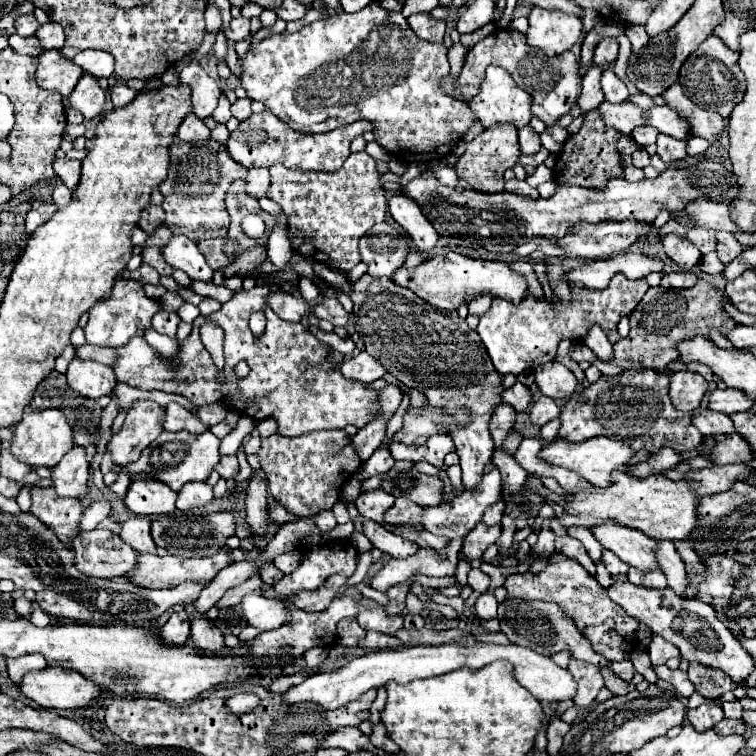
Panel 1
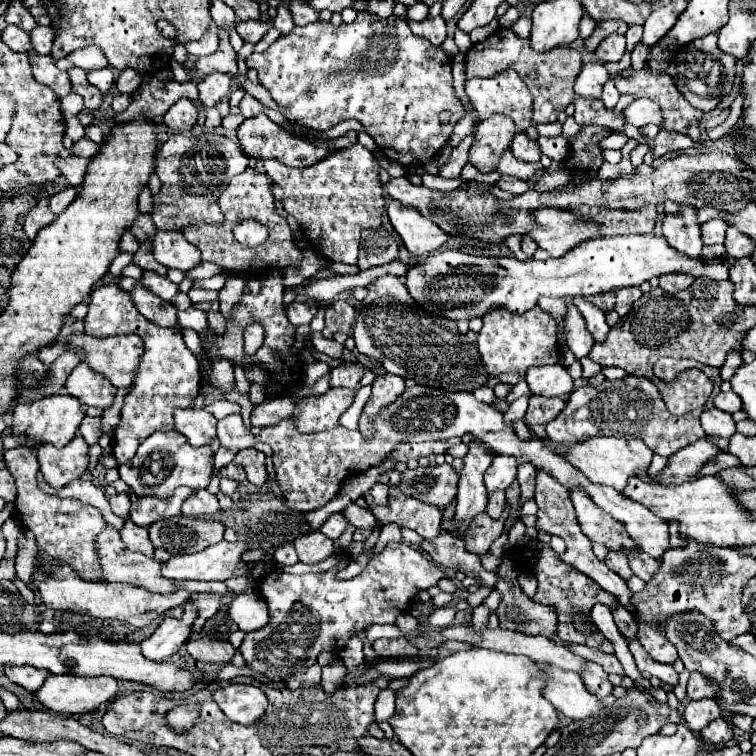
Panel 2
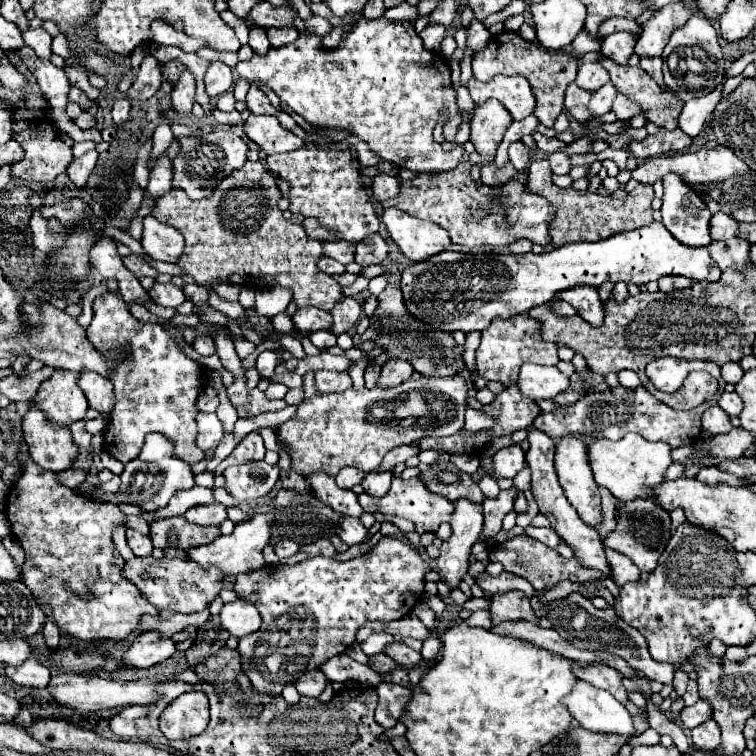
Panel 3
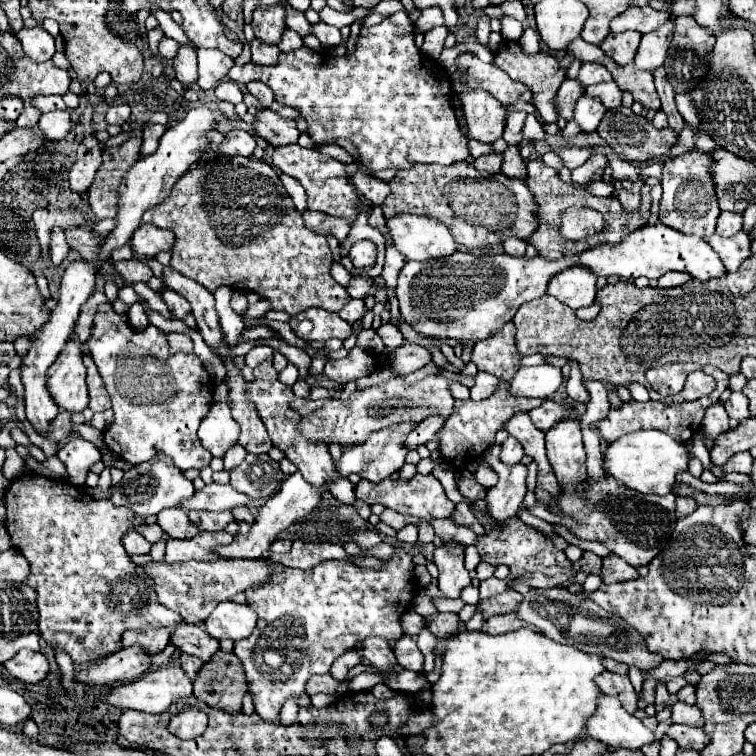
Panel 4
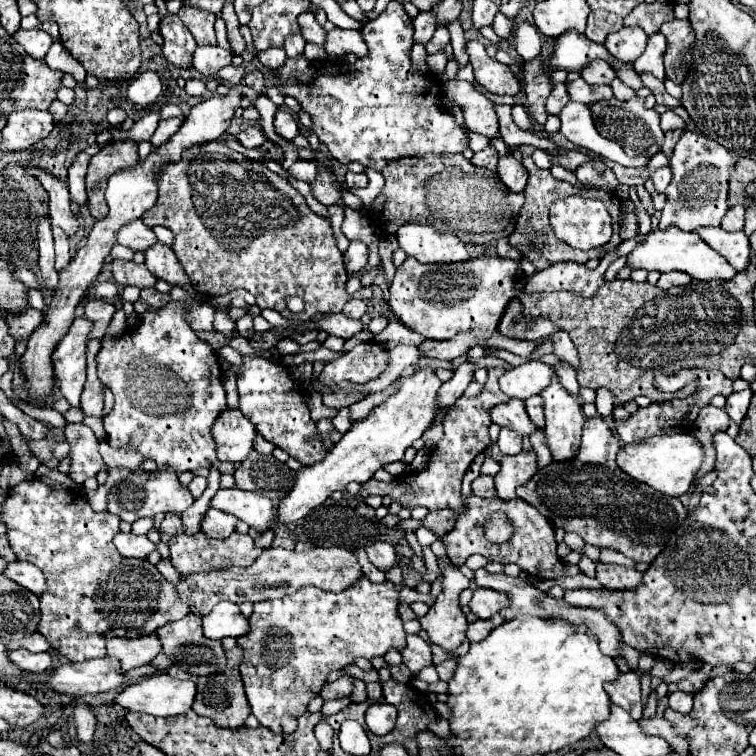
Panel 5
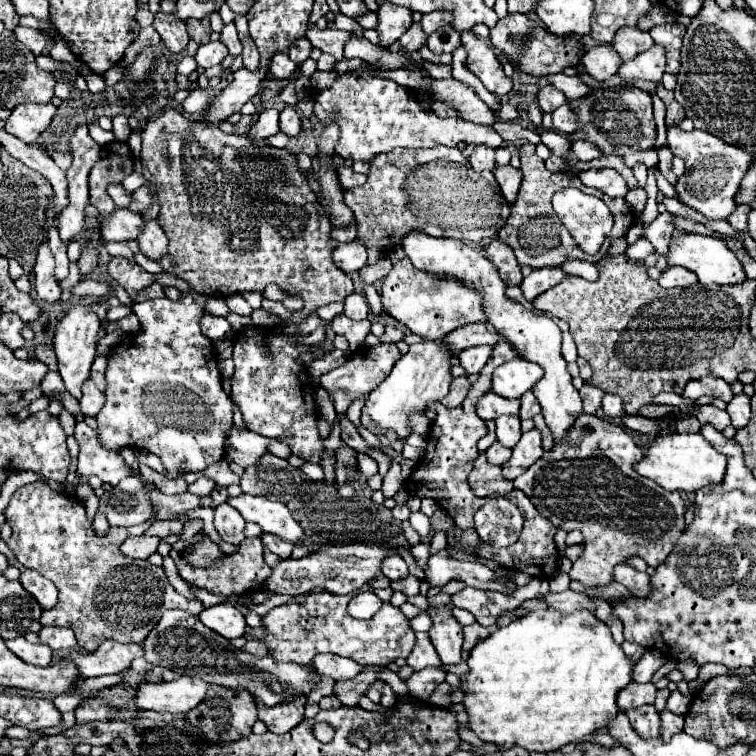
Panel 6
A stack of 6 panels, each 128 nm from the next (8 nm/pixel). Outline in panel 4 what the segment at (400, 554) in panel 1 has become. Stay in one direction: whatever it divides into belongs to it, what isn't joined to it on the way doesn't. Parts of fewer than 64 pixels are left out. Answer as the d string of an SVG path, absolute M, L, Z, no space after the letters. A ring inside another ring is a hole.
M262 362L262 364L258 364L258 366L254 368L254 380L252 380L252 382L246 382L246 394L248 394L248 398L256 404L258 416L262 418L262 422L264 422L268 434L270 434L272 444L274 444L276 448L280 448L292 464L296 464L296 468L302 472L302 476L304 476L310 484L314 484L314 486L324 484L324 482L328 481L332 482L330 485L332 496L338 498L338 500L344 502L344 504L354 504L356 500L355 485L353 485L350 480L342 480L342 478L336 474L336 470L334 470L334 466L332 466L332 458L330 458L328 446L326 446L326 444L320 444L320 442L310 444L310 440L304 440L304 434L302 434L300 428L298 428L302 416L290 406L290 402L292 402L296 396L294 396L294 392L292 392L290 386L286 386L286 384L282 384L282 382L278 380L278 372L274 370L272 362Z

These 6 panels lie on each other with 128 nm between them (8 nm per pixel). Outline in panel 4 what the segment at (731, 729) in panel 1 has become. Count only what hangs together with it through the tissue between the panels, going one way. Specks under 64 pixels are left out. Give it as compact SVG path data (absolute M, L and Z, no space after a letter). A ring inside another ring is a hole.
M670 724L666 736L676 740L678 748L682 750L702 750L708 744L708 736L702 732L702 728L692 728L682 724Z

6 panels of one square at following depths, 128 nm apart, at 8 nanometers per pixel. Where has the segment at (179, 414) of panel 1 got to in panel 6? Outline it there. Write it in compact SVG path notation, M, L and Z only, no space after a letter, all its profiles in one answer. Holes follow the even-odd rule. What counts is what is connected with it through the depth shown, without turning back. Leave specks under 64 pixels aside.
M232 428L228 432L228 440L226 440L226 460L236 462L242 468L252 466L260 460L260 456L264 456L268 452L270 440L272 438L260 436L250 430Z

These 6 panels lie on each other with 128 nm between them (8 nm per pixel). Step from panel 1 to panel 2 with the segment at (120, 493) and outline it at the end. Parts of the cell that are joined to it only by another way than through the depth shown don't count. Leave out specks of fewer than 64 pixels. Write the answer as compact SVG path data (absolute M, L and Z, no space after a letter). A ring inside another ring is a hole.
M116 494L116 496L110 496L110 506L112 506L112 512L118 514L122 520L128 520L128 512L130 512L130 498L128 494Z

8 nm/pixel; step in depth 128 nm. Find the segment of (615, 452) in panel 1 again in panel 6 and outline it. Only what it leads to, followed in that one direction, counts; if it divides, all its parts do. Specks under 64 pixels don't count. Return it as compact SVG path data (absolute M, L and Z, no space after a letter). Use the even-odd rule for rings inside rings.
M674 434L666 438L656 438L644 452L644 458L634 466L640 476L646 476L666 490L696 492L706 486L720 484L726 472L726 456L706 442L700 434Z

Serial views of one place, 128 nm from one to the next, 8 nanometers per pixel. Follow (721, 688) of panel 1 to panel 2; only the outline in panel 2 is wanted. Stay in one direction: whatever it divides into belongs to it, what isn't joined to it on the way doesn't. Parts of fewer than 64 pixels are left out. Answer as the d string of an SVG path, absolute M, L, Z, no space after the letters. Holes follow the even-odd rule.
M692 672L688 680L688 698L690 700L700 700L700 698L714 698L718 692L718 686L706 680L702 674Z

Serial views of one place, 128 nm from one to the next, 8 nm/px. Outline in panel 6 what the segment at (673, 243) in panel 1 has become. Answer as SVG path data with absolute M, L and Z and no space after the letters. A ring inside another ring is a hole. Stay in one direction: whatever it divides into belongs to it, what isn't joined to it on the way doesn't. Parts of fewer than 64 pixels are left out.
M668 128L668 148L672 150L672 154L680 156L686 162L686 172L676 182L680 202L688 204L690 208L702 212L708 218L730 216L730 212L734 212L736 208L734 196L754 160L754 154L742 150L740 146L730 146L708 132L684 132L680 128ZM664 212L652 224L642 226L642 236L652 242L652 246L656 248L658 254L666 254L670 234L672 234L672 216L670 216L670 212Z

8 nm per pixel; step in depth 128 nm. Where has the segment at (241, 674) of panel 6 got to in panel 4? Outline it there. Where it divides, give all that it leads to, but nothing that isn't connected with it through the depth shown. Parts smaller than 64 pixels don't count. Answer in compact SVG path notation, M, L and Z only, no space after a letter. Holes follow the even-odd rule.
M180 622L172 634L170 644L176 646L176 650L180 650L182 654L200 658L202 662L208 662L214 652L218 652L218 640L214 640L212 636L208 636L208 632L200 626L188 624L188 622Z

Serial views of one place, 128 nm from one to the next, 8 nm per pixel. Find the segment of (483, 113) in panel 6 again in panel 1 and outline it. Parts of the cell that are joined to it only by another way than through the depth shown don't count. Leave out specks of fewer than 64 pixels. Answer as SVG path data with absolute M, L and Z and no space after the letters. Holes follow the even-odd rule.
M496 124L492 128L482 130L470 144L466 144L466 151L456 162L456 172L462 180L466 180L472 188L480 192L502 192L504 190L504 170L512 168L518 162L520 148L518 148L518 132L514 124Z

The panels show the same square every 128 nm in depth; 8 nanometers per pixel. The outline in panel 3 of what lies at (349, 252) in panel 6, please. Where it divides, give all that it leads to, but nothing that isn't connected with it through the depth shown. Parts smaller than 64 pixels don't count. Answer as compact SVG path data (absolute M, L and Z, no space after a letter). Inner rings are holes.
M380 234L366 236L356 246L356 264L360 264L362 268L370 264L382 264L386 256L388 256L388 244Z

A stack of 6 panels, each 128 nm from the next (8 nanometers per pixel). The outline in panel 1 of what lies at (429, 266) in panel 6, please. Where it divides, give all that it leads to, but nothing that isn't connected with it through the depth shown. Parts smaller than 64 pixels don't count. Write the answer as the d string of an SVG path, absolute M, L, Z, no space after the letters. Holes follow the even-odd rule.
M394 194L388 200L390 206L390 214L392 218L408 232L408 236L412 238L412 242L416 244L416 248L424 254L428 254L436 244L438 244L438 232L434 230L434 226L426 220L426 216L422 214L422 210L414 204L412 198L404 196L404 194ZM612 520L592 526L590 532L606 550L614 552L626 564L638 570L658 568L656 558L654 558L656 540L646 536L644 532L636 528L624 528L622 524L616 524Z

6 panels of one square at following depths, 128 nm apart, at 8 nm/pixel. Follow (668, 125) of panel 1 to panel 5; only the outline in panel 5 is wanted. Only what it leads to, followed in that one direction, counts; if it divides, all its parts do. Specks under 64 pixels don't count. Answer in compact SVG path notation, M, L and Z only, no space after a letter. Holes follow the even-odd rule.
M582 78L574 82L566 82L570 100L574 102L584 102L584 104L594 104L598 100L608 100L612 98L612 88L610 86L592 86L586 84Z

